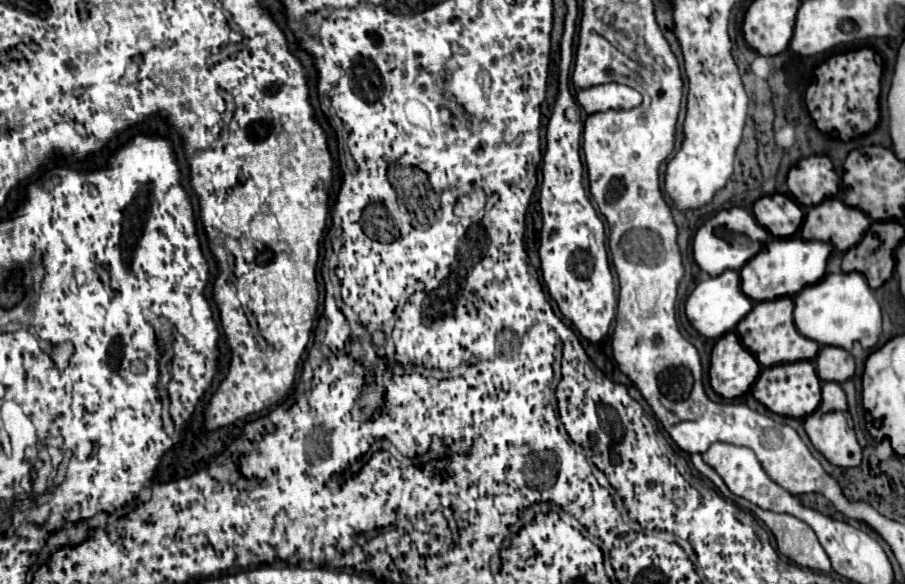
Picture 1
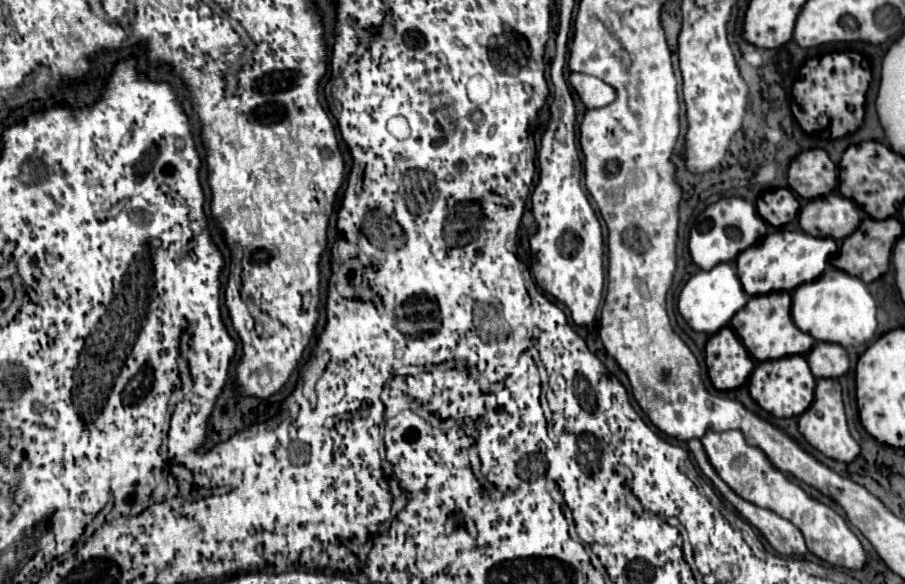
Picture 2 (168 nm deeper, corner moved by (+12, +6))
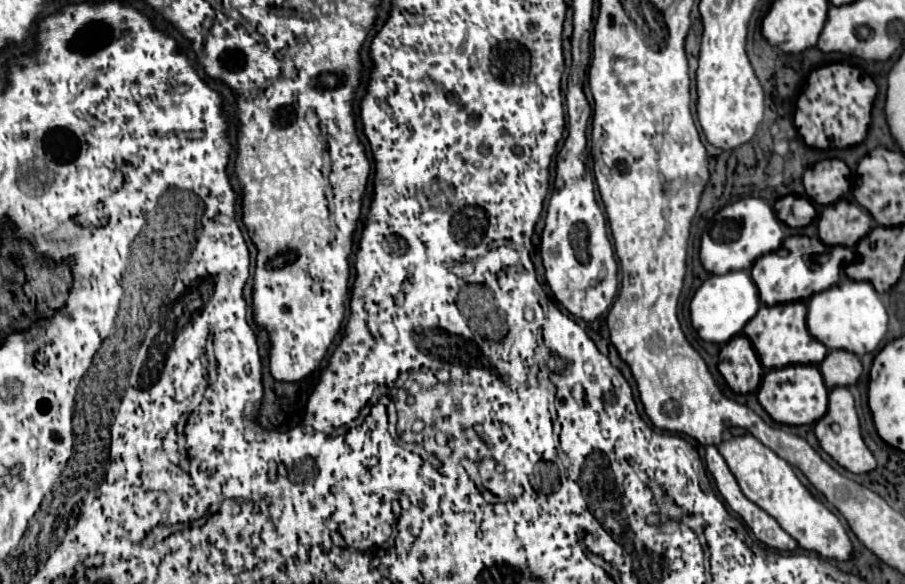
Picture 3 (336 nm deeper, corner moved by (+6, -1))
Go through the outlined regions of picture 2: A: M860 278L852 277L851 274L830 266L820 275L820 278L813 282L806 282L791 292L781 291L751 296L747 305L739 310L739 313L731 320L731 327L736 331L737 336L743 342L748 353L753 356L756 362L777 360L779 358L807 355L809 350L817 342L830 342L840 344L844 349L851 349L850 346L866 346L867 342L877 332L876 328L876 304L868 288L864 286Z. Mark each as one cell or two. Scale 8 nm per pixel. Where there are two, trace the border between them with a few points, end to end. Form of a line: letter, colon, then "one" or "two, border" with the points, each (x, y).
A: two, border (791, 292), (791, 320), (815, 340)

